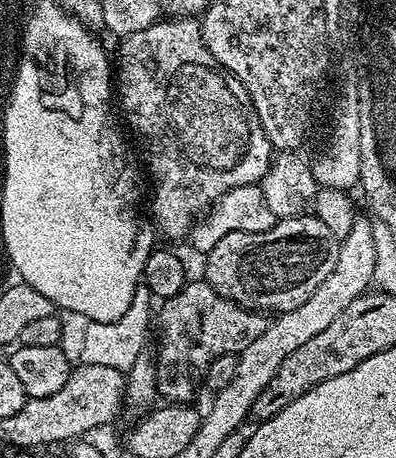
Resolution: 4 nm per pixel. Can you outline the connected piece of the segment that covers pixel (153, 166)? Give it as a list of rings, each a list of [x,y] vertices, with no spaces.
[[[176,16],[172,22],[157,20],[150,28],[142,28],[142,32],[128,34],[119,39],[116,54],[114,50],[114,94],[118,99],[118,110],[124,113],[124,118],[128,121],[127,129],[136,133],[136,138],[140,141],[140,146],[144,149],[144,162],[148,165],[148,174],[156,181],[156,195],[152,198],[152,214],[154,226],[161,235],[168,238],[180,238],[189,233],[197,216],[203,215],[212,203],[217,202],[227,190],[238,188],[239,186],[254,186],[263,179],[264,173],[274,161],[274,151],[266,132],[262,132],[262,124],[256,115],[256,109],[252,107],[250,96],[246,88],[233,76],[229,70],[223,70],[210,56],[206,44],[200,39],[200,24],[192,16]]]

